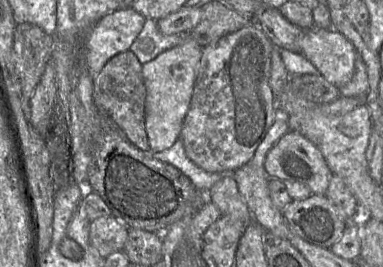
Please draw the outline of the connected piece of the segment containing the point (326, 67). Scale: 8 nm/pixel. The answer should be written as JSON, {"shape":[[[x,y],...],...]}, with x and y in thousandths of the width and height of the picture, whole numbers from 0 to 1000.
{"shape":[[[872,105],[791,109],[781,191],[880,326],[909,311],[924,277],[932,191]]]}

